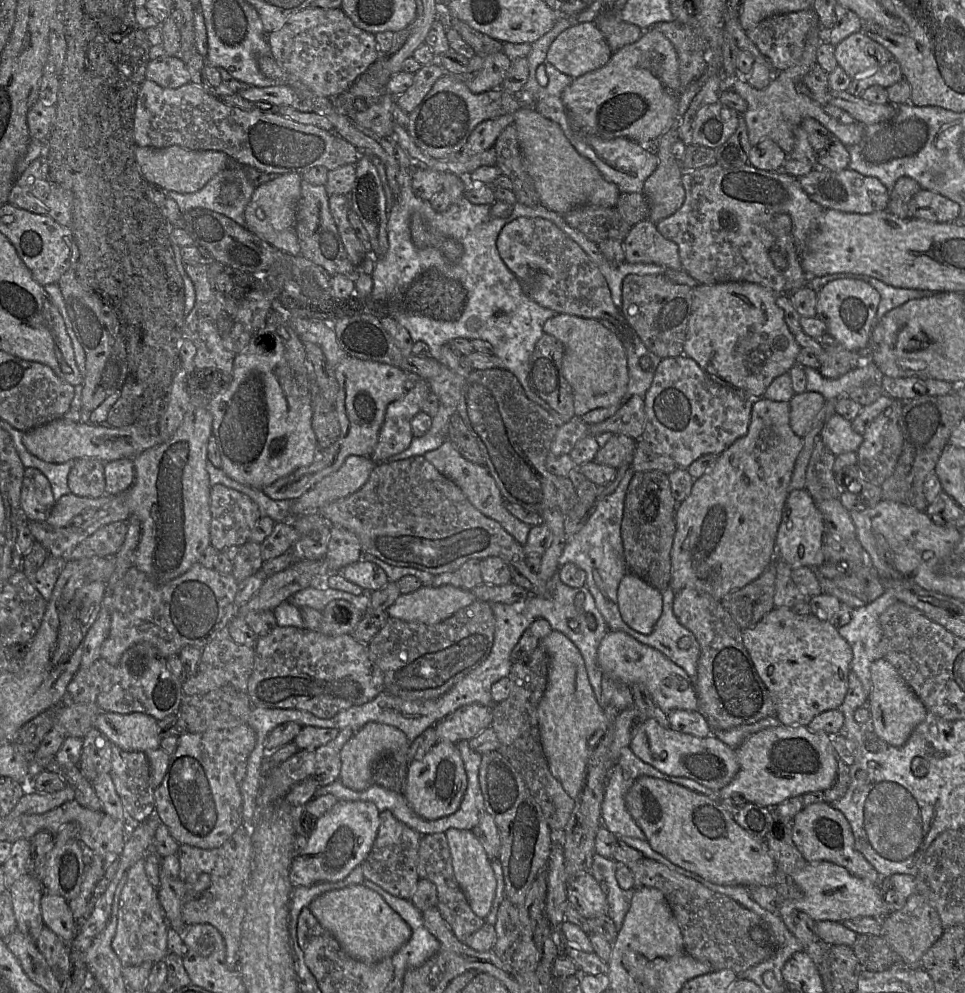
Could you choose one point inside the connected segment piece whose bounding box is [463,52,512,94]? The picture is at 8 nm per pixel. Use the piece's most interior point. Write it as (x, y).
(495, 67)

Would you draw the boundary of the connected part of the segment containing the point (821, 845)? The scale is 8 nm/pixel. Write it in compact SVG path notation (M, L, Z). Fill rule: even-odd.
M826 802L812 803L802 808L791 821L791 837L797 850L801 853L807 863L827 861L844 867L852 875L874 885L878 885L884 877L882 877L874 867L865 859L865 857L856 850L854 845L854 836L851 826L842 812L833 808Z

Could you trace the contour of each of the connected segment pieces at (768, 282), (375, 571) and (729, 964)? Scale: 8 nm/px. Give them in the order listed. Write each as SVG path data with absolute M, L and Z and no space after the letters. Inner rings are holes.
M749 163L735 168L723 168L717 164L714 164L711 166L705 166L690 171L683 171L681 182L685 191L685 199L682 206L671 216L657 222L655 226L664 238L674 242L677 245L682 269L684 269L699 284L718 284L722 282L751 282L767 287L777 294L784 293L785 277L782 271L776 268L775 264L773 263L770 257L770 248L774 243L774 236L768 229L768 223L777 214L787 214L791 218L792 245L794 247L794 252L800 261L801 266L801 256L803 255L804 243L806 242L810 233L817 228L819 223L819 217L821 216L824 210L821 205L810 199L808 194L801 186L799 178L783 173L781 170L761 170L755 168Z
M358 560L345 566L340 573L345 579L361 587L366 593L379 590L389 582L385 571L368 561Z
M648 857L627 866L634 877L634 888L653 887L664 894L681 930L685 952L698 961L709 963L713 970L730 969L739 974L771 958L779 950L780 944L770 926L760 916L730 897L714 892L698 881Z

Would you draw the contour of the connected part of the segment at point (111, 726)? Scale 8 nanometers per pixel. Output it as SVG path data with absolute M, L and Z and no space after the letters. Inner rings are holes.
M102 711L94 726L124 751L145 753L160 747L158 720L147 714Z

